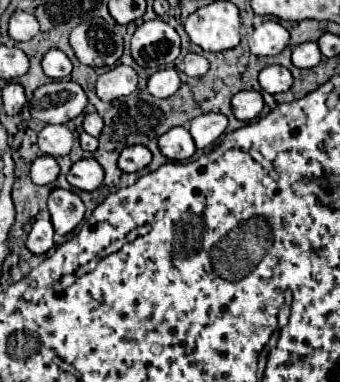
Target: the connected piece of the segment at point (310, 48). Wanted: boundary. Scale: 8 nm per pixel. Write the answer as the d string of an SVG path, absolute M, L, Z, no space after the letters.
M313 41L293 47L293 65L299 69L311 69L311 67L319 65L321 59L323 59L323 55L321 55L317 43L313 43Z

